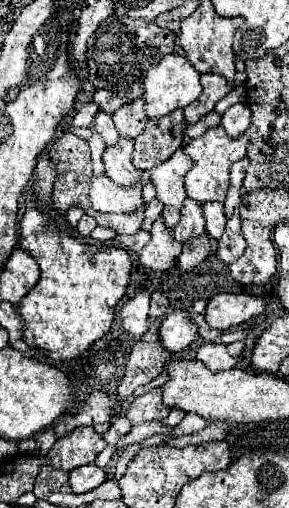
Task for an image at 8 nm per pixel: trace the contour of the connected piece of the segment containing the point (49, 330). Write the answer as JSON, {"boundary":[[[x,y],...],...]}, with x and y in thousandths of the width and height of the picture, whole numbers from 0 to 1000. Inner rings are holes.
{"boundary":[[[100,407],[66,441],[66,486],[121,506],[142,526],[128,561],[59,604],[59,616],[87,628],[93,644],[80,667],[107,683],[170,691],[170,707],[183,711],[260,707],[377,652],[398,600],[433,581],[446,557],[446,498],[391,482],[370,482],[370,494],[349,494],[329,482],[294,482],[253,467],[246,455],[204,447],[190,431],[135,407]]]}

